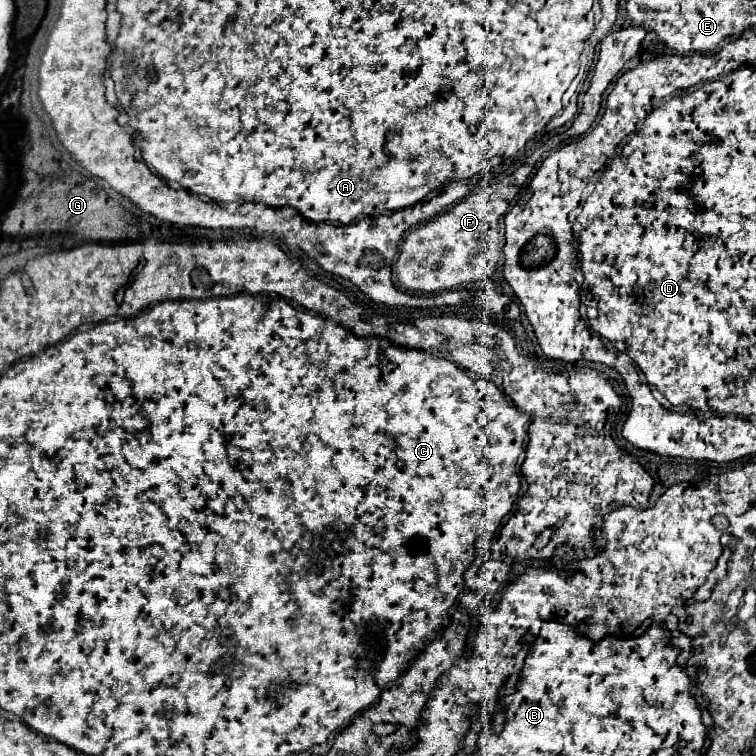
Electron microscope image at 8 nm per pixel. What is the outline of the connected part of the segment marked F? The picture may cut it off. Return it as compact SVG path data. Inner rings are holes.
M506 176L498 184L468 194L468 198L434 220L412 228L396 260L400 286L414 292L442 292L492 276L502 250L498 224L516 194L518 186L512 182L512 176Z

